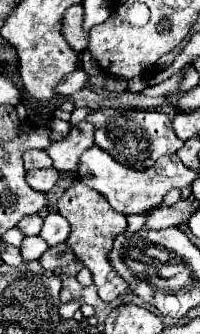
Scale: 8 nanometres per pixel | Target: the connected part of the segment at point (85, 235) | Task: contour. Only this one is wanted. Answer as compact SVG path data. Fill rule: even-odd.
M74 183L70 185L64 195L58 199L58 213L70 223L72 231L70 237L66 239L68 247L74 251L76 259L84 263L84 267L90 269L94 285L98 287L98 295L102 301L110 303L112 299L116 299L118 295L126 295L130 293L128 285L124 283L124 279L110 267L106 255L112 247L112 239L120 233L126 231L126 217L112 211L112 207L108 207L108 201L104 197L98 195L98 191L92 191L90 187L86 187L86 183Z

